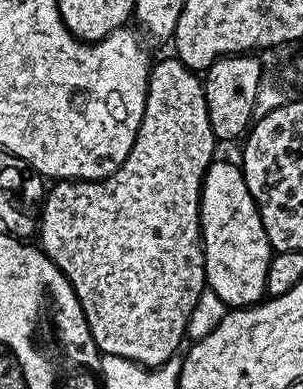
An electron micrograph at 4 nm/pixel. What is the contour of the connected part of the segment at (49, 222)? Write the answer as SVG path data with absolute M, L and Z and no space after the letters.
M168 55L165 61L160 61L148 70L148 94L146 107L142 115L142 123L138 127L138 135L130 155L109 177L100 181L61 181L47 190L44 207L40 210L40 224L38 226L39 248L43 256L56 265L57 270L69 281L70 291L76 296L78 308L84 313L90 335L99 347L101 354L109 357L121 357L132 361L135 365L155 367L173 360L181 352L180 344L185 344L190 311L198 304L198 295L206 288L204 275L204 243L200 236L200 188L204 186L206 171L212 166L217 156L218 142L214 131L210 127L210 115L206 107L203 80L193 70L187 69L174 55Z

